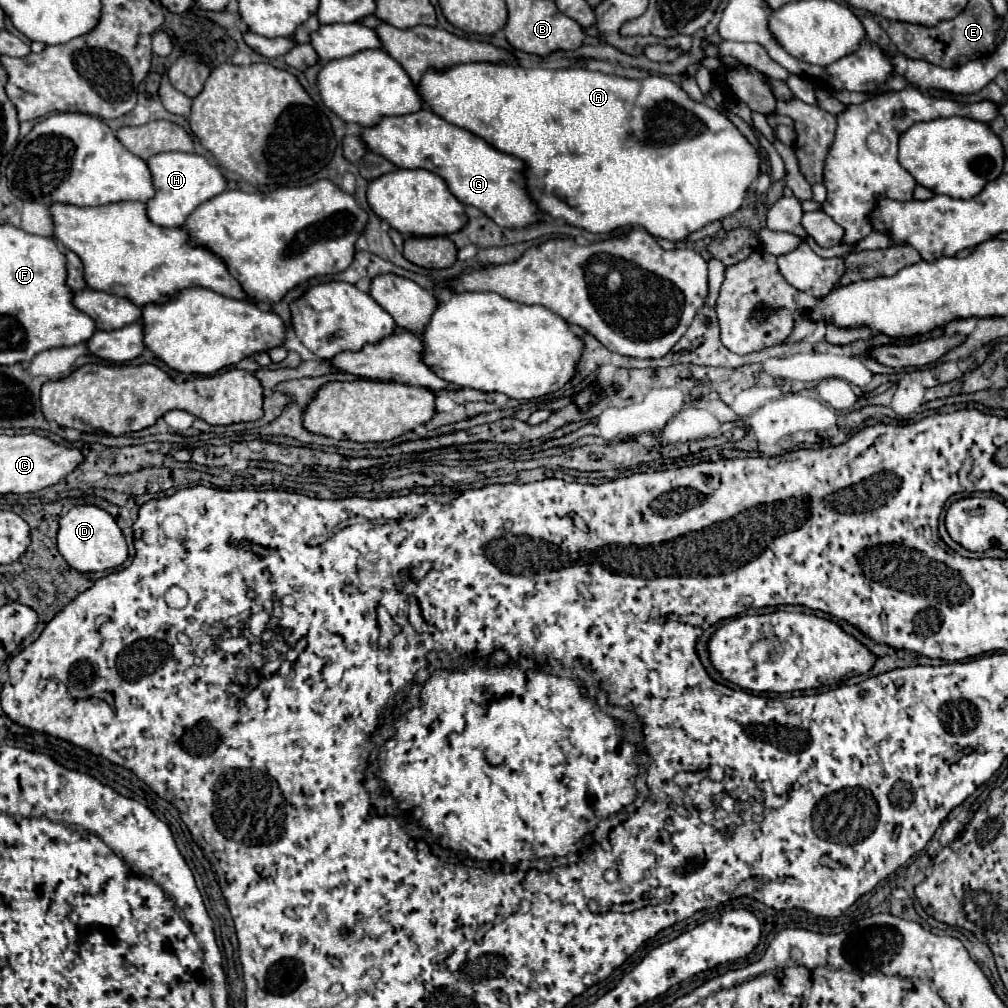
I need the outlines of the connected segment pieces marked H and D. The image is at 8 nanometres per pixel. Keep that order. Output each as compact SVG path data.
M162 152L156 154L148 160L152 178L154 178L154 188L156 196L146 202L146 212L148 218L166 228L182 226L186 218L206 200L222 194L228 188L228 182L224 174L220 172L218 166L210 164L204 156L200 154L186 154L186 152Z
M74 506L59 522L57 547L68 564L80 572L104 572L124 564L128 558L126 538L116 520L98 506Z

